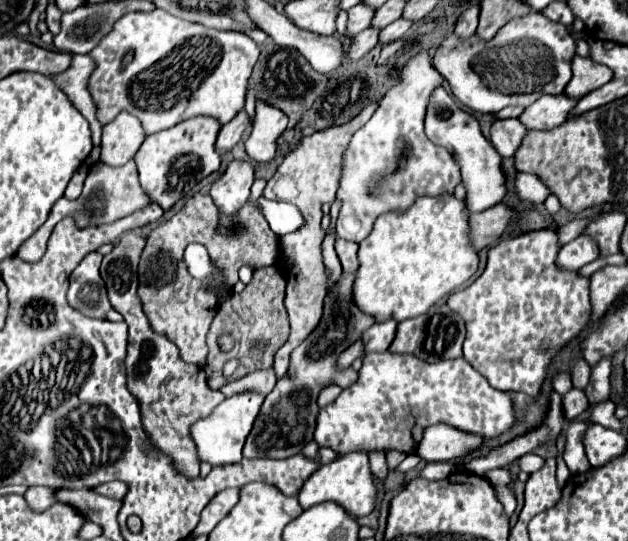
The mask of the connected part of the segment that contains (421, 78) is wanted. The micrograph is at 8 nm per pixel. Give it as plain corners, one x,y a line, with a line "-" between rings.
419,52
409,58
401,70
401,80
381,100
379,110
359,128
343,158
343,178
337,198
343,202
337,218
337,236
351,242
361,242
369,236
375,218
387,210
405,210
419,196
439,196
453,192
461,182
459,164
443,146
431,144
425,136
423,120
429,106
429,96
443,86
443,76
431,66
429,52

